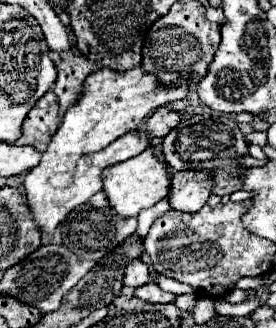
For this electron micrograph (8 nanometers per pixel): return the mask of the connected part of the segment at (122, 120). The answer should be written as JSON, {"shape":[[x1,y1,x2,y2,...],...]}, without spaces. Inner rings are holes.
{"shape":[[141,66,131,68,129,72,113,72,111,68,101,68,93,72,85,80,85,92,81,94,79,102,67,110,65,120,51,138,51,144,41,156,41,162,33,170,29,170,23,182,29,208,43,234,53,234,57,224,63,222,63,218,73,208,77,208,77,204,83,204,93,194,103,190,101,176,107,166,129,160,151,146,151,136,145,130,133,132,129,136,123,134,137,130,137,126,157,108,187,98,189,90,189,84,179,88,167,88],[73,164,77,166,73,168]]}

